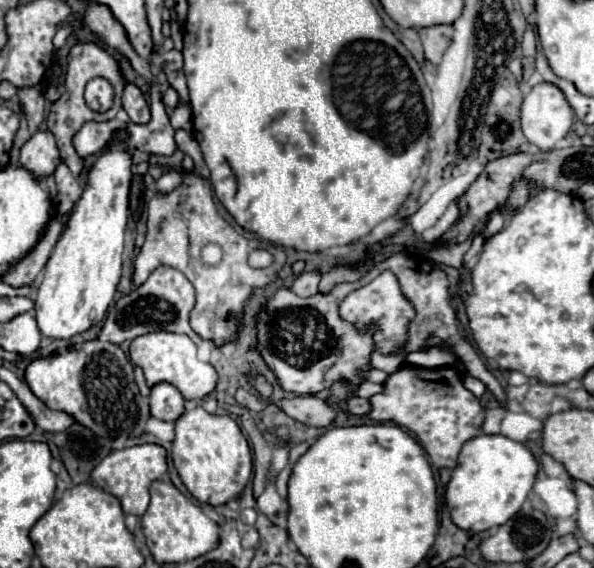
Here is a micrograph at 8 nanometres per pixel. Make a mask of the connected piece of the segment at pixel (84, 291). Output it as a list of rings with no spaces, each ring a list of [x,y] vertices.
[[[124,134],[100,152],[86,178],[86,190],[74,204],[68,226],[56,242],[44,268],[44,278],[36,294],[36,322],[42,336],[50,340],[70,340],[102,322],[114,300],[124,250],[124,228],[128,220],[128,190],[132,160],[122,144]]]

